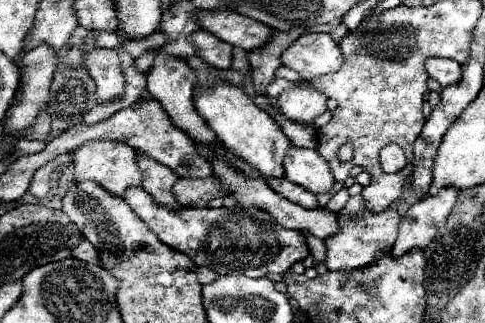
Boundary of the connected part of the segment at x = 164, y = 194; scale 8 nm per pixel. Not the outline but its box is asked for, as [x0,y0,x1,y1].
[139,154,182,210]

